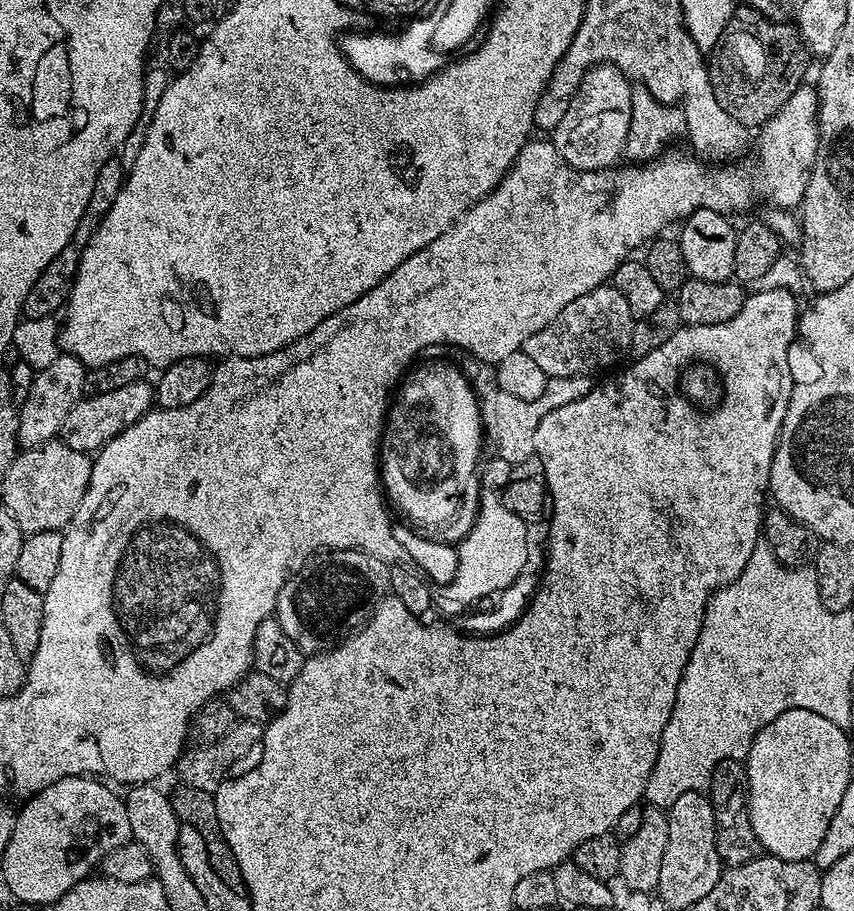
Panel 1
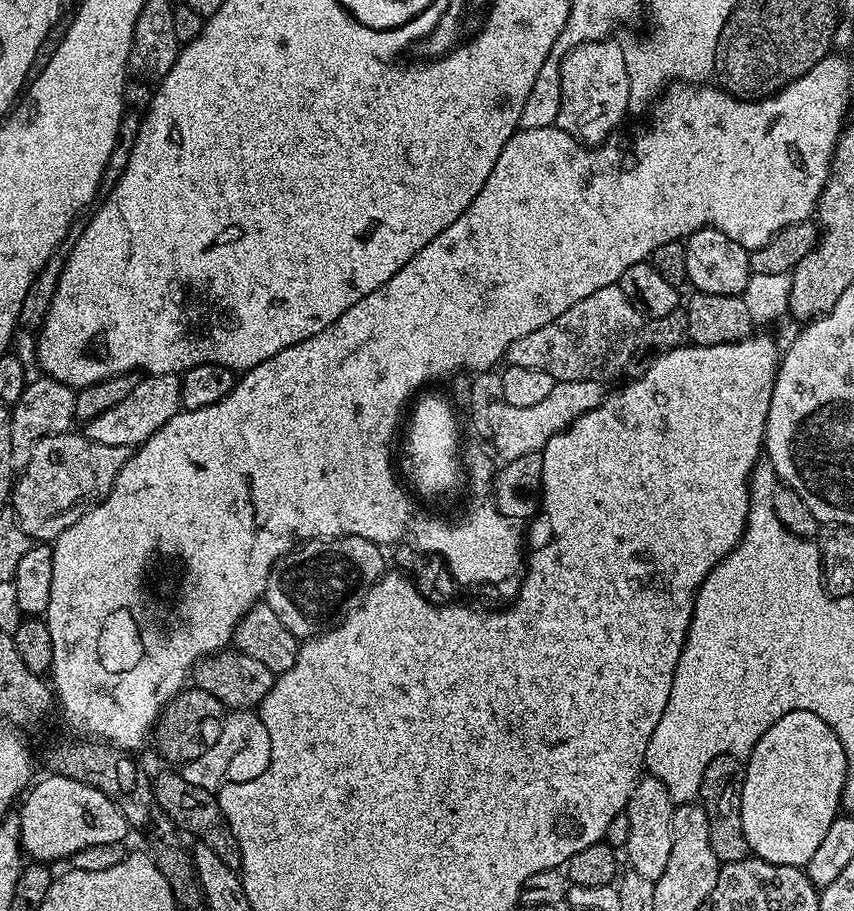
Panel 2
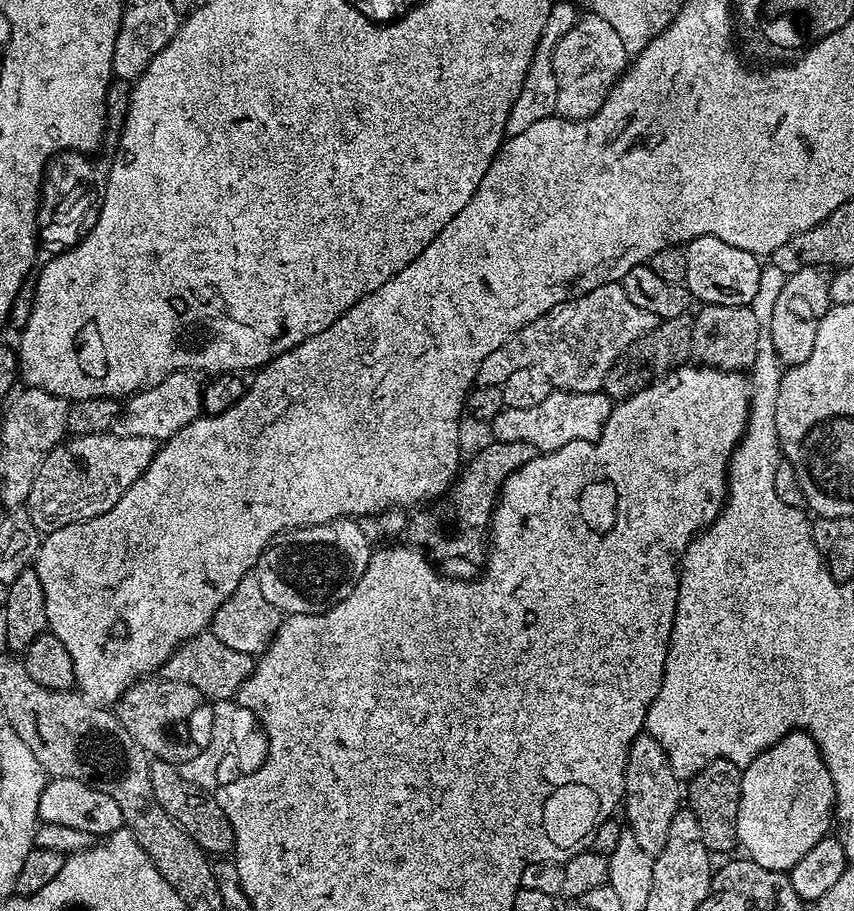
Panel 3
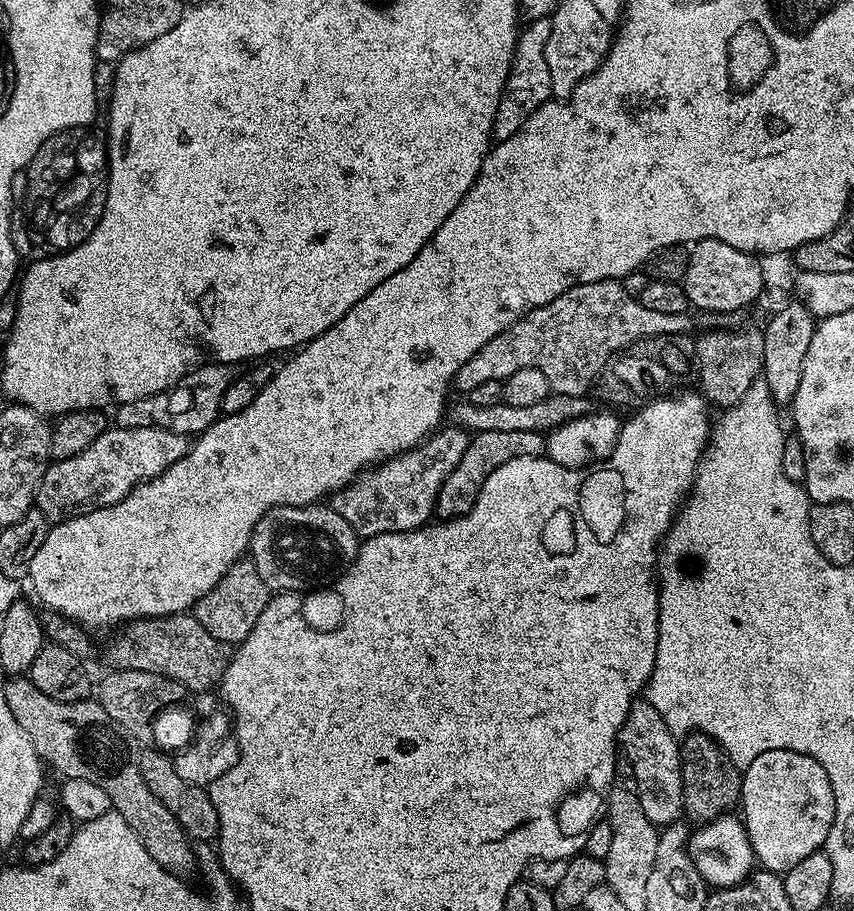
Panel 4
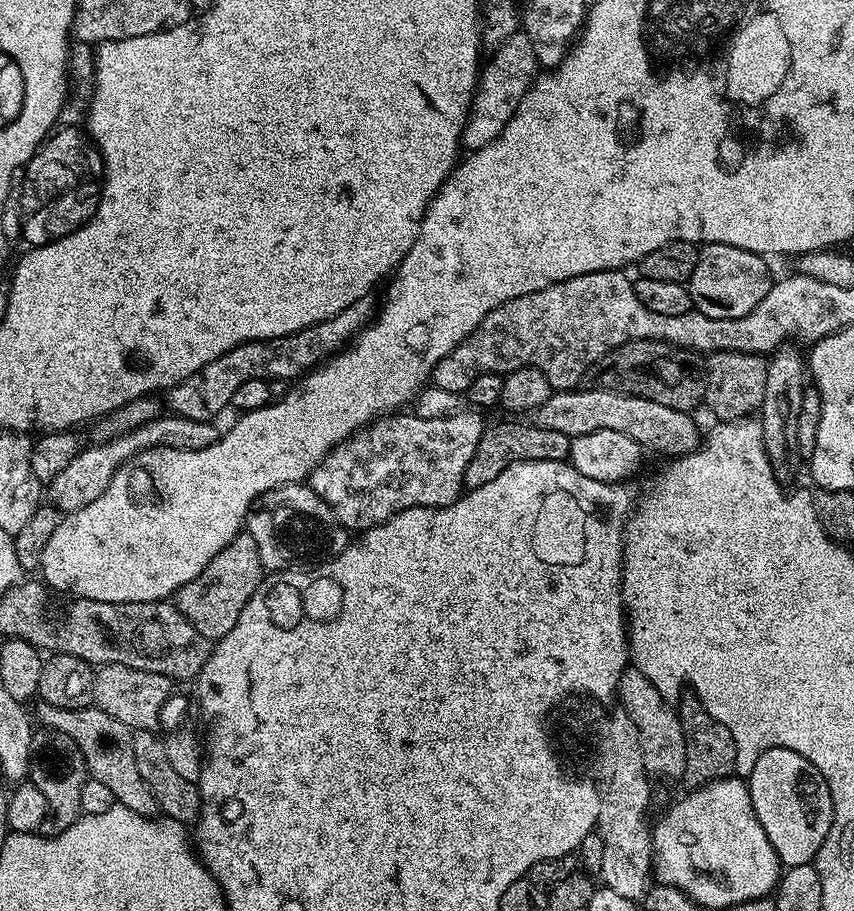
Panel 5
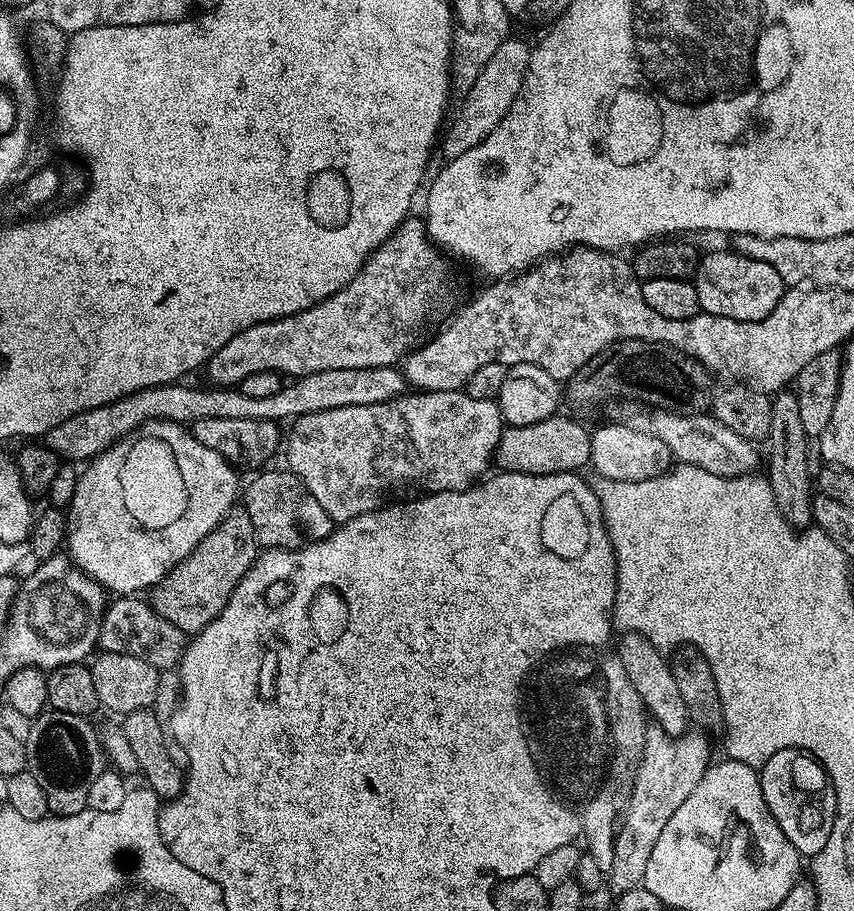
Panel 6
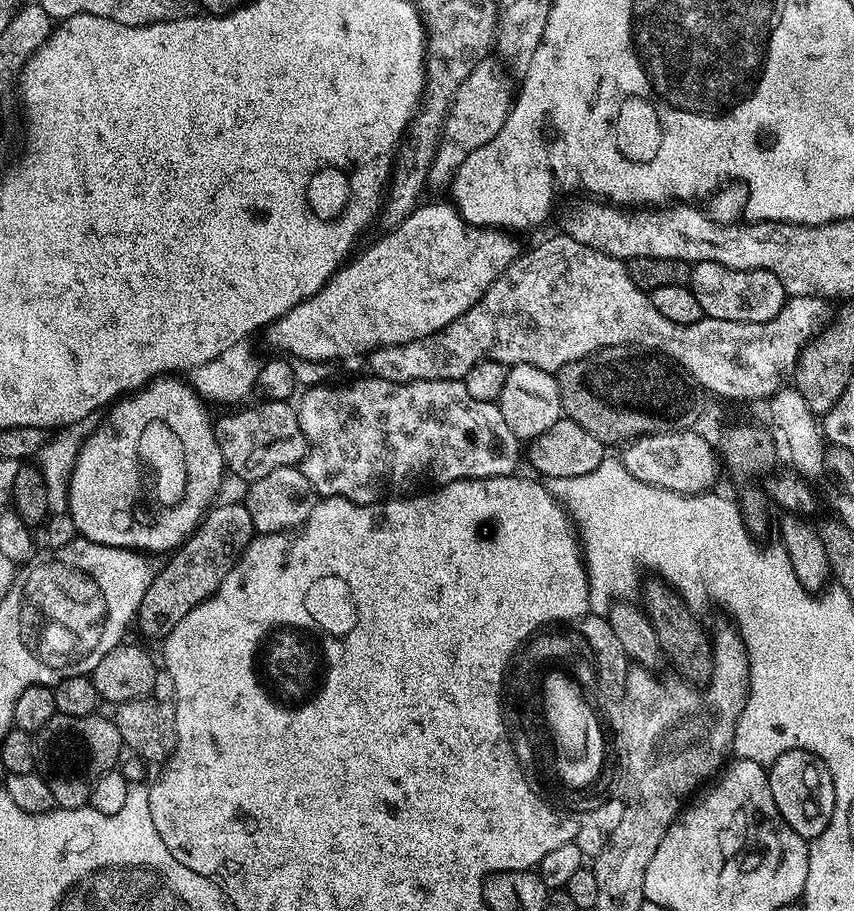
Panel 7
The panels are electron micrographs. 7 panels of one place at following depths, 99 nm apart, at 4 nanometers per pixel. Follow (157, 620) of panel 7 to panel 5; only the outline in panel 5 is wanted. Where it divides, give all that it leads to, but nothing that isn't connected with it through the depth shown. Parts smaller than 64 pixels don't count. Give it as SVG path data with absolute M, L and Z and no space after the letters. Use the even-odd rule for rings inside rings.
M247 534L236 536L225 548L186 586L177 590L174 603L178 611L210 642L221 640L238 622L238 614L246 606L246 602L258 590L262 579L262 569L258 558L258 545L254 543L254 538Z

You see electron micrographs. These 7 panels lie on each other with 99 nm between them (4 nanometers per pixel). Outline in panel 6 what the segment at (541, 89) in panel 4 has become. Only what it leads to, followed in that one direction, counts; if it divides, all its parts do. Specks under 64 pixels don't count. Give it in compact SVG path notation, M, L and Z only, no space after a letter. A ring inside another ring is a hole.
M509 38L506 42L502 42L502 46L498 46L494 58L490 58L490 62L482 66L482 74L474 78L474 86L470 86L468 93L459 101L460 109L457 110L453 120L451 117L443 133L442 148L444 144L445 157L448 160L458 158L458 154L466 154L466 150L474 150L478 142L486 142L486 138L490 138L498 122L506 118L510 106L514 106L514 102L520 96L531 57L529 45L524 45L516 38Z

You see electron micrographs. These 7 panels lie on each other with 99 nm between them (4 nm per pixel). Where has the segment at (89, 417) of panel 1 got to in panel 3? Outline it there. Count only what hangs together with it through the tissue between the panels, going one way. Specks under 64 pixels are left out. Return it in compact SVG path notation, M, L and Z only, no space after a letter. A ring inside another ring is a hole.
M177 370L153 388L145 388L143 392L135 392L120 405L118 418L112 423L112 433L122 438L150 438L163 442L171 438L175 432L182 430L190 422L194 422L202 414L202 394L204 384L201 377L191 370Z

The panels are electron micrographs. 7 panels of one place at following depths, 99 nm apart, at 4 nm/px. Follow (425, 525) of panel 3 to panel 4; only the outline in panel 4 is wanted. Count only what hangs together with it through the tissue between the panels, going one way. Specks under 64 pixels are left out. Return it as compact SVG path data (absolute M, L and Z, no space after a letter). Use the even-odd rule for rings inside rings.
M490 430L477 432L466 446L466 454L450 470L450 478L442 482L442 490L436 499L435 515L441 521L452 520L455 516L466 514L474 506L476 496L482 490L482 482L502 466L502 462L510 462L510 458L534 458L544 456L546 452L546 436L543 432L530 430Z

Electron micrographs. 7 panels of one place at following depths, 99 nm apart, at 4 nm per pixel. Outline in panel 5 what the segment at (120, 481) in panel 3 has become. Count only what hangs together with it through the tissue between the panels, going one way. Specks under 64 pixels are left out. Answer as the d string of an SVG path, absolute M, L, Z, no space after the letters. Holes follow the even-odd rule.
M161 414L138 430L95 443L92 446L94 448L81 447L74 462L70 462L70 466L66 466L66 470L62 470L58 478L47 484L47 499L61 514L82 510L82 506L90 506L90 502L94 502L94 498L98 498L98 494L102 494L102 490L110 486L110 478L114 478L116 471L139 452L145 452L148 448L177 448L180 452L206 450L206 446L214 446L222 435L221 429L216 429L216 426L210 420L191 420L175 414Z

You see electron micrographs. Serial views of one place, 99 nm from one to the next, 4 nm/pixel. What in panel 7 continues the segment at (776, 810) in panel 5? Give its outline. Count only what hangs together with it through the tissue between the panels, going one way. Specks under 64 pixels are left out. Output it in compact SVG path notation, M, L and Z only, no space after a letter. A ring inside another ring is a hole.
M801 748L786 750L768 768L768 781L774 806L778 806L778 814L786 818L790 830L809 842L824 833L834 814L834 782L827 766L815 754Z

